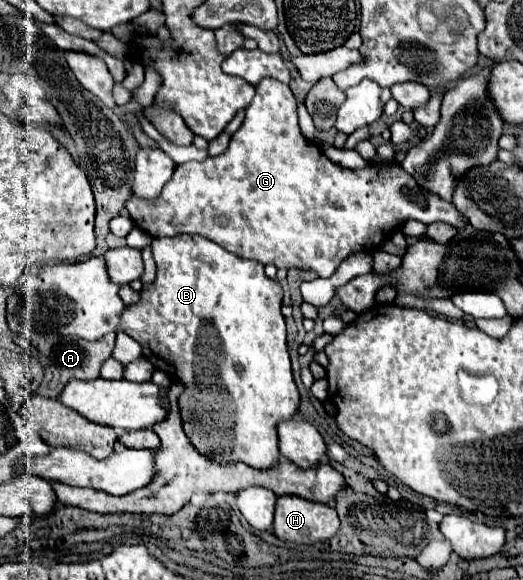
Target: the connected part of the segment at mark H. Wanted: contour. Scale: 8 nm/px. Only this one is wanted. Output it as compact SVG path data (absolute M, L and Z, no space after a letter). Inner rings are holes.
M281 495L275 507L273 533L283 541L315 543L331 539L339 517L331 503L317 503L297 495Z

